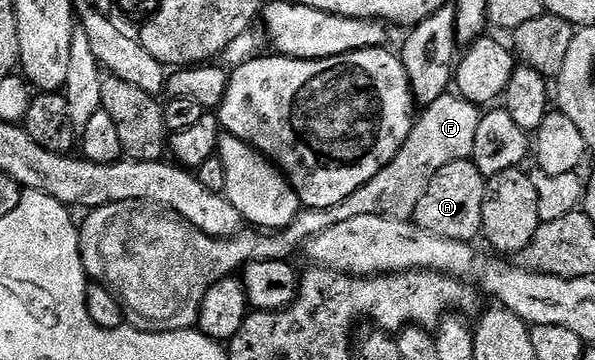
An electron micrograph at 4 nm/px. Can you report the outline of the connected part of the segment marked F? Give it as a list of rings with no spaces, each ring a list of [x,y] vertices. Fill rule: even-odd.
[[[448,94],[437,98],[437,102],[426,105],[418,113],[416,122],[411,127],[409,138],[405,138],[393,162],[389,162],[389,166],[385,166],[385,170],[381,170],[368,184],[361,186],[361,190],[354,192],[344,204],[338,204],[335,208],[303,210],[291,225],[271,235],[260,234],[255,230],[249,230],[251,232],[240,230],[230,238],[210,236],[192,224],[188,224],[187,221],[180,220],[174,214],[164,214],[162,211],[140,206],[134,200],[90,209],[84,215],[87,217],[81,220],[79,230],[83,269],[87,271],[92,281],[106,284],[118,296],[119,301],[123,304],[128,325],[148,332],[176,332],[186,328],[195,328],[199,323],[201,302],[205,302],[205,294],[209,294],[211,287],[224,280],[225,277],[238,273],[254,260],[260,258],[281,260],[290,257],[290,252],[298,244],[299,247],[306,245],[307,241],[321,234],[321,230],[337,222],[345,222],[349,218],[391,216],[394,220],[411,220],[417,210],[417,202],[421,202],[421,194],[425,194],[437,170],[441,170],[441,166],[449,166],[449,162],[472,159],[473,142],[477,139],[480,115],[480,109],[476,105],[469,103],[458,94]]]

